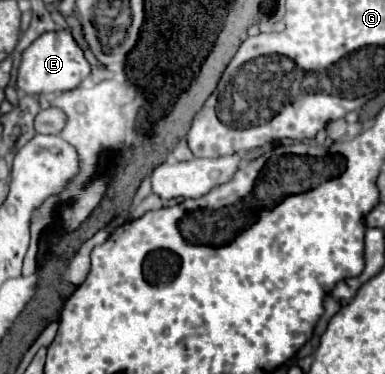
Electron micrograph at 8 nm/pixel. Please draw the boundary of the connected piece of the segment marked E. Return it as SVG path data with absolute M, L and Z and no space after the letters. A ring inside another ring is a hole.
M72 29L48 31L42 33L30 47L22 53L22 63L18 69L18 87L26 95L46 95L46 93L64 93L74 91L82 79L90 77L92 67L80 49L80 45L72 37Z

